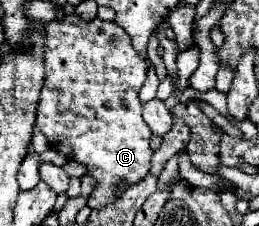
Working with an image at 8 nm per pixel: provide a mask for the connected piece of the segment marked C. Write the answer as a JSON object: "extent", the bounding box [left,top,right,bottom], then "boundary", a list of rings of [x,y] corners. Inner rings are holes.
{"extent":[36,16,154,210],"boundary":[[[66,16],[62,22],[46,24],[46,76],[36,106],[36,128],[48,138],[50,148],[86,166],[86,176],[96,180],[88,206],[92,210],[112,204],[132,184],[138,184],[148,174],[154,150],[150,148],[152,130],[142,118],[142,102],[138,92],[146,80],[146,62],[132,48],[128,34],[116,22],[104,22],[100,18],[82,20],[78,16]]]}

